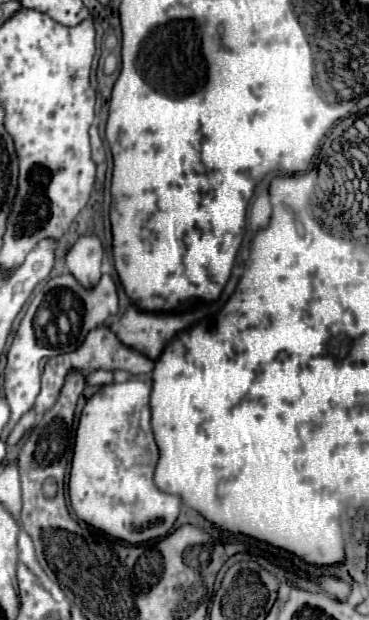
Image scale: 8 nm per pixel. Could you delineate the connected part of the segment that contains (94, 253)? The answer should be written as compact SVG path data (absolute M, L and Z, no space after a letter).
M94 235L80 237L66 255L66 267L70 275L84 287L92 289L100 281L100 261L102 245Z

